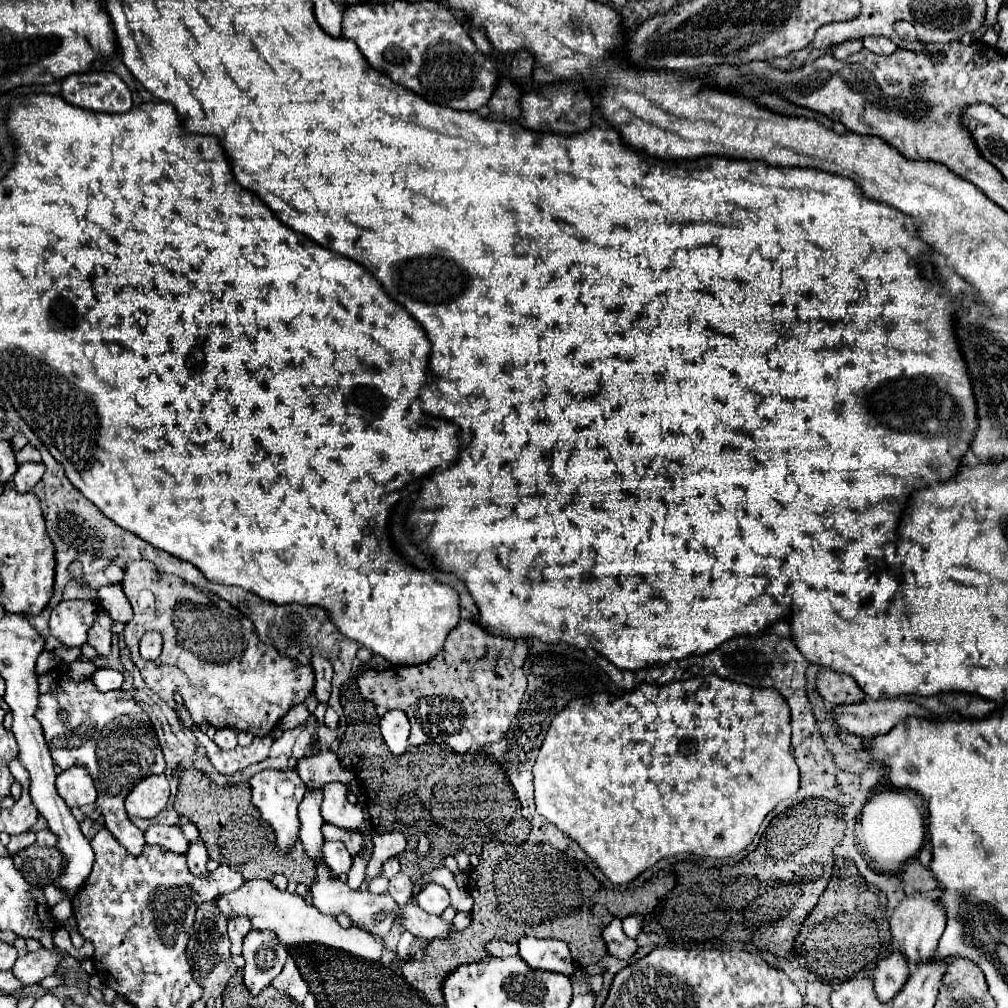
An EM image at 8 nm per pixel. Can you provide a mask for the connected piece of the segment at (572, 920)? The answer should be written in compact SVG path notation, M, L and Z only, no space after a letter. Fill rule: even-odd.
M561 830L551 842L521 842L521 846L511 846L511 842L493 838L493 842L487 842L479 854L479 866L469 872L469 894L475 900L471 926L459 932L457 938L449 938L449 942L433 940L421 962L411 958L403 963L400 972L405 981L423 992L433 1006L443 1006L441 978L459 964L489 958L485 952L489 940L499 938L515 944L521 936L557 938L569 944L577 966L589 966L607 954L601 932L613 918L649 914L673 886L675 874L669 870L655 874L639 888L609 890L609 880Z

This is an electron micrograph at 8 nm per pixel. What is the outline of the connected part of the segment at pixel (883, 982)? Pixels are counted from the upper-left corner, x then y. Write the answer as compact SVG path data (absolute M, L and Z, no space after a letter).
M895 950L877 964L871 978L875 982L877 998L881 1002L891 1002L891 998L903 988L909 978L909 962L899 950Z

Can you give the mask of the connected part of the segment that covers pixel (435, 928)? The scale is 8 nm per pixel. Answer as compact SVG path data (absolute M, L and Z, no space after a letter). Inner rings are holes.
M411 904L401 906L399 920L413 936L419 936L425 940L449 938L455 932L453 922L445 922L441 916L431 916L423 912L419 906L411 906Z

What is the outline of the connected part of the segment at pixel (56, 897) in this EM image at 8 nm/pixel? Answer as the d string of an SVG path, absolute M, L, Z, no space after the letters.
M53 884L45 886L43 890L47 903L51 907L67 897L61 889L55 887Z

